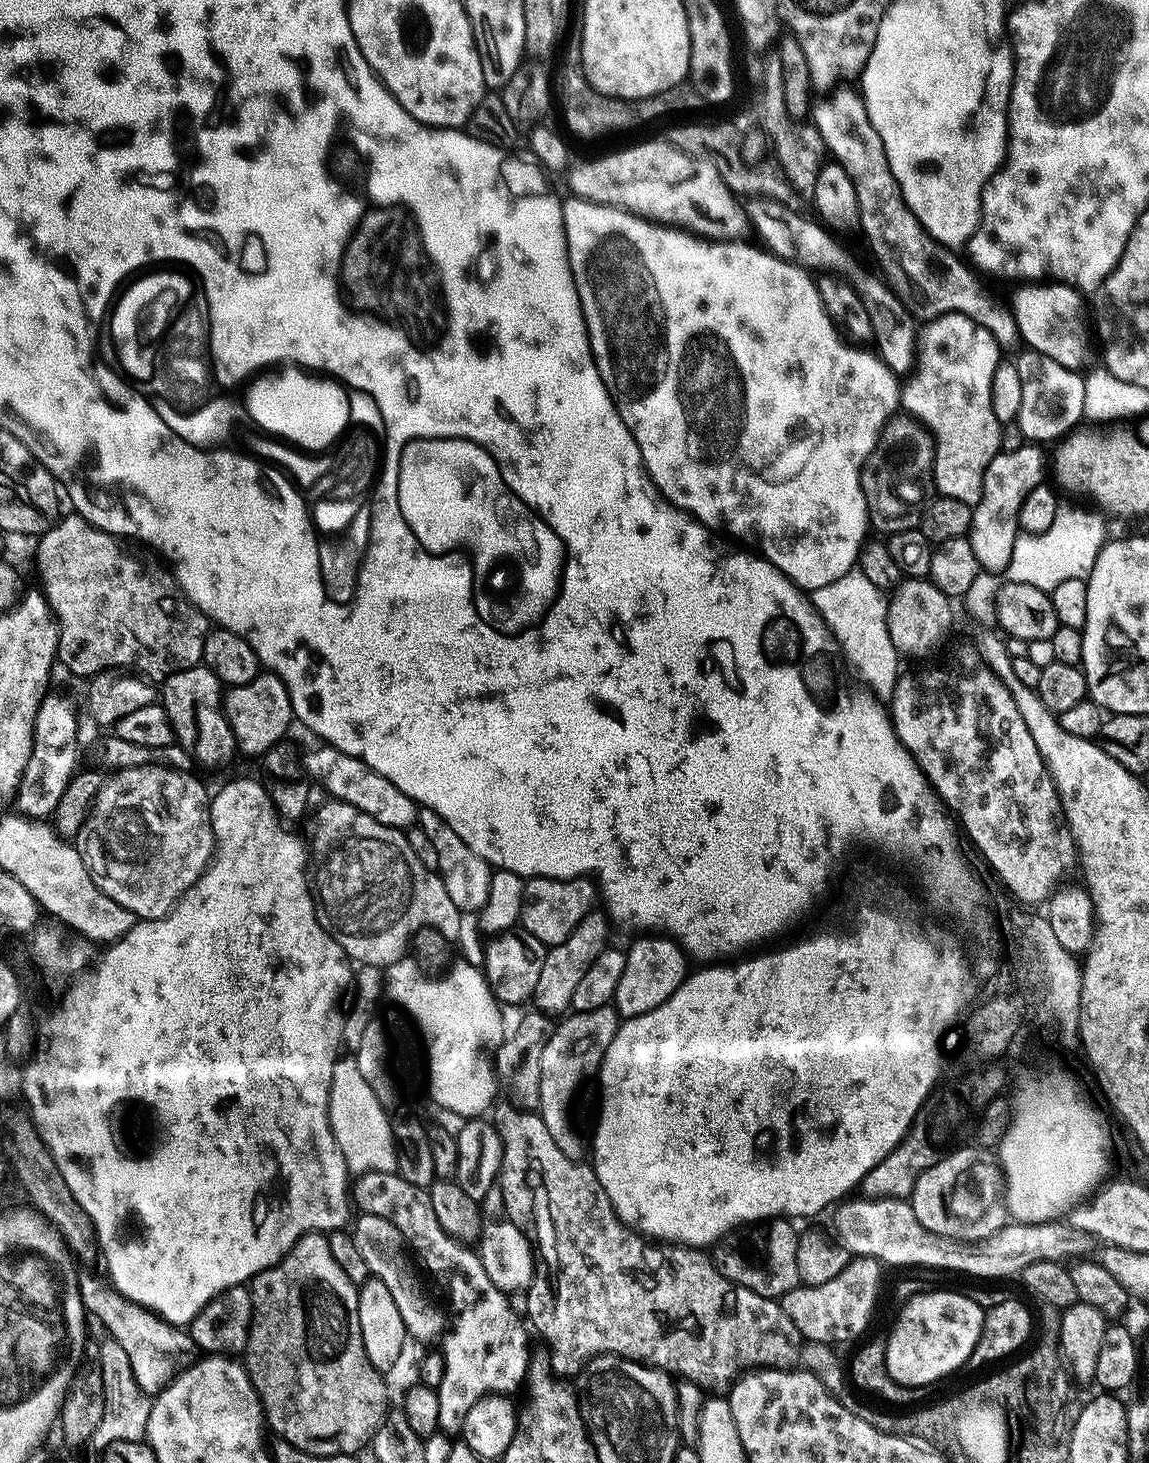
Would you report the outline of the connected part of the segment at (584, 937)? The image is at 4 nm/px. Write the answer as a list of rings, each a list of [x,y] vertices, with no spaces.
[[[593,910],[586,913],[582,922],[578,922],[578,926],[574,926],[574,930],[570,934],[570,938],[566,938],[566,942],[553,944],[545,951],[542,974],[538,974],[538,984],[533,990],[531,998],[531,1003],[539,1011],[545,1014],[553,1014],[552,1012],[564,1014],[569,1011],[574,998],[574,990],[577,988],[578,982],[582,982],[582,974],[586,974],[586,970],[590,970],[594,958],[598,958],[598,954],[606,947],[604,939],[608,936],[610,924],[605,913],[599,911]]]

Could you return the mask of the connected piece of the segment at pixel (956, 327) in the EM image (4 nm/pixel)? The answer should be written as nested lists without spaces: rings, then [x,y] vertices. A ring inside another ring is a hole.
[[[957,312],[937,315],[924,329],[918,332],[918,343],[914,348],[916,369],[912,377],[902,384],[902,408],[928,427],[936,442],[936,462],[932,466],[934,488],[941,496],[958,498],[975,506],[982,494],[982,478],[986,466],[1000,451],[1000,430],[1002,425],[994,418],[994,406],[990,402],[990,386],[994,382],[994,370],[1001,364],[1001,345],[982,326]]]

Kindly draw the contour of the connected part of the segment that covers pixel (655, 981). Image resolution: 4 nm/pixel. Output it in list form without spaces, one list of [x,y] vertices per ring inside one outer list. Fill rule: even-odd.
[[[644,938],[636,940],[632,949],[627,949],[624,958],[622,978],[618,978],[618,986],[614,997],[614,1007],[617,1017],[641,1016],[666,1002],[670,994],[678,990],[686,978],[684,972],[684,950],[670,938]]]

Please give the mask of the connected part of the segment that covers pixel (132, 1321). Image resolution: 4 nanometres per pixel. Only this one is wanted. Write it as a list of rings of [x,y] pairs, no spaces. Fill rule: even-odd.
[[[87,1281],[82,1292],[85,1309],[100,1316],[102,1323],[108,1327],[107,1335],[126,1350],[126,1358],[130,1358],[130,1370],[134,1370],[134,1378],[138,1386],[149,1394],[159,1394],[168,1387],[184,1369],[196,1363],[198,1349],[191,1335],[183,1327],[167,1324],[161,1316],[151,1310],[144,1309],[140,1304],[134,1304],[124,1296],[114,1291],[107,1283]]]

